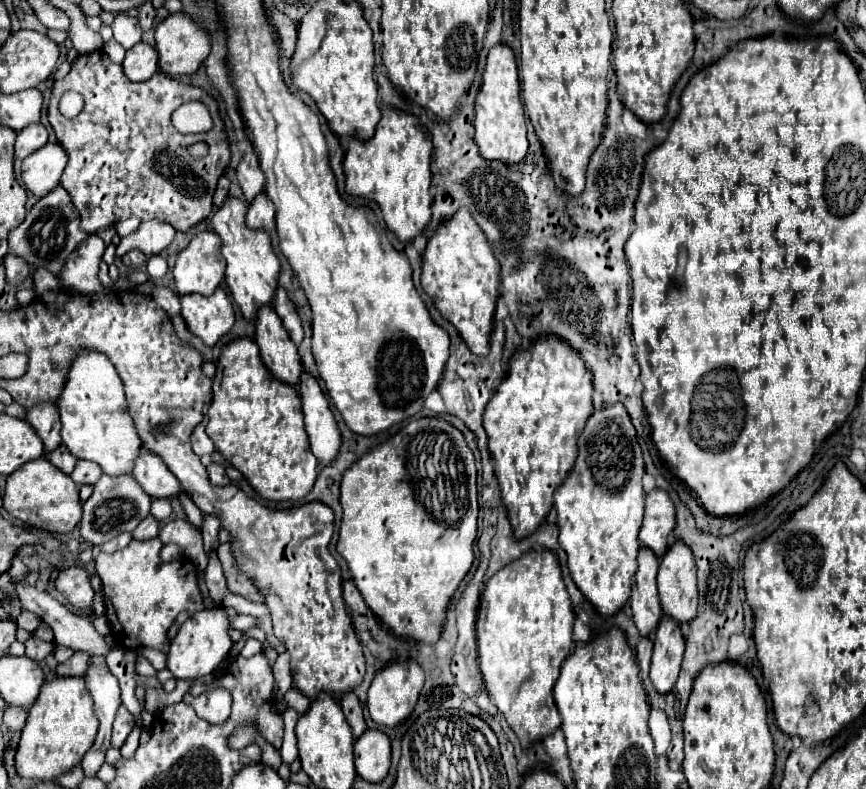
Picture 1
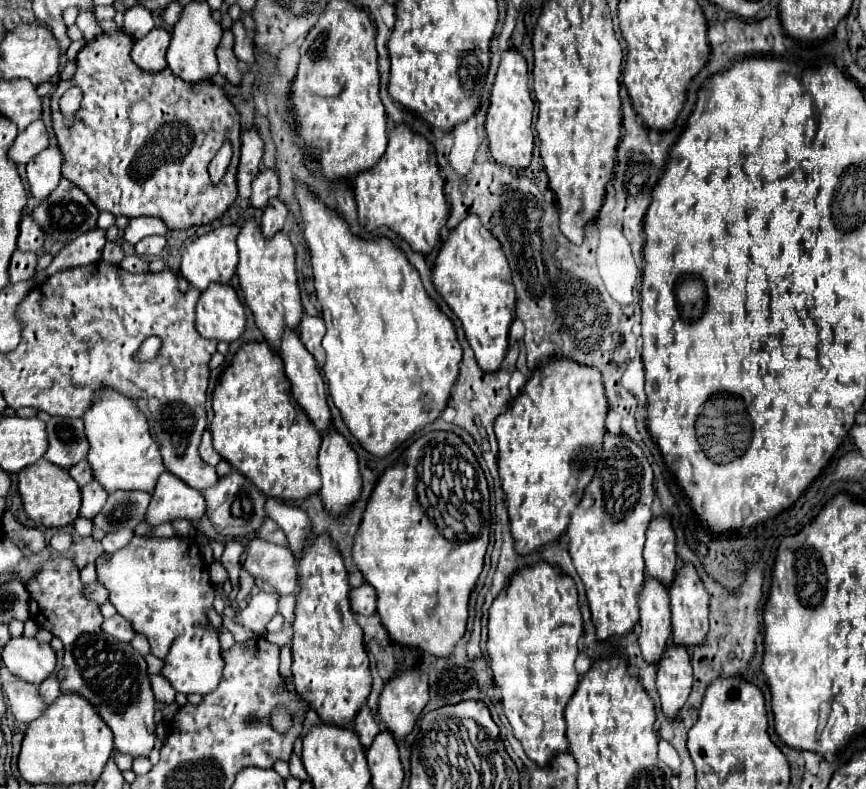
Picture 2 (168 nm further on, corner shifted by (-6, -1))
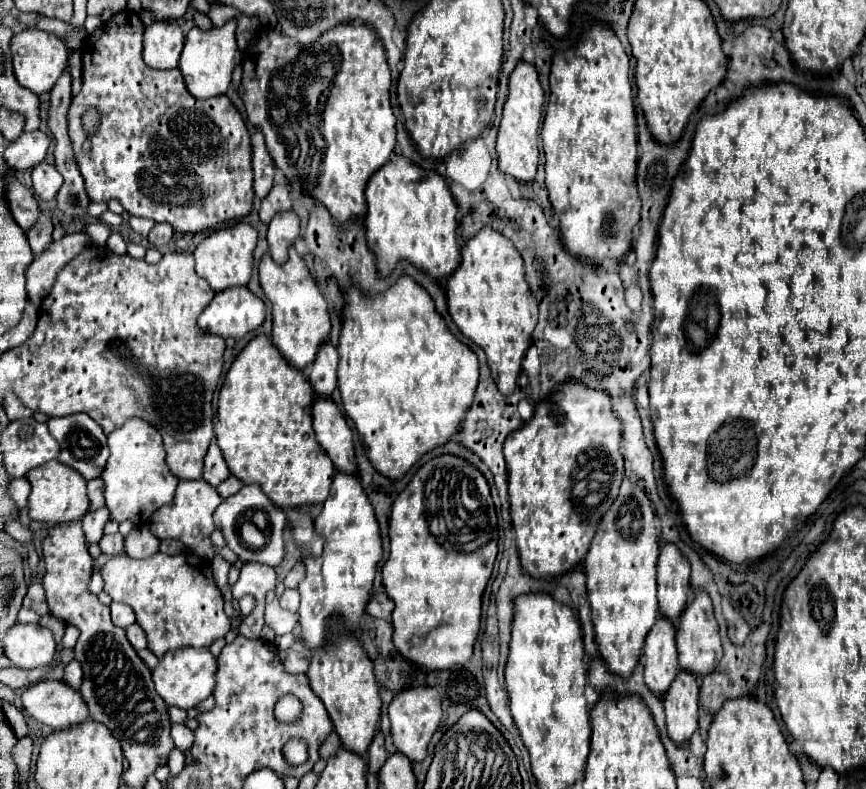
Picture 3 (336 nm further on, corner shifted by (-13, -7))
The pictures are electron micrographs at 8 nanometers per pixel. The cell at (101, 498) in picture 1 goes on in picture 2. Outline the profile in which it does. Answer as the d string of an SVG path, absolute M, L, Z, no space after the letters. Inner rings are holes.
M114 491L108 495L104 507L94 517L94 529L106 533L118 529L136 529L146 519L152 495L146 491Z

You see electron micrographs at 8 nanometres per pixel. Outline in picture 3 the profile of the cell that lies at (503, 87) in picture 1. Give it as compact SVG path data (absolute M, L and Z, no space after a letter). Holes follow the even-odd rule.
M519 61L509 79L509 97L503 107L503 119L497 135L497 159L499 169L521 183L533 181L539 165L539 127L543 115L545 91L539 83L539 75L535 65Z

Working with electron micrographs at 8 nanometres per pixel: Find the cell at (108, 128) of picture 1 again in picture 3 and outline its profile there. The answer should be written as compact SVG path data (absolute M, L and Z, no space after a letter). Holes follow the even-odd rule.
M123 9L107 23L97 27L83 41L83 89L73 97L69 109L69 137L77 157L85 191L93 201L117 197L129 215L171 223L177 233L201 233L217 223L241 219L253 205L253 169L251 169L251 135L243 117L225 95L195 99L181 77L179 69L155 71L141 57L145 25L137 13ZM87 107L99 107L103 121L93 137L85 137L81 115ZM89 143L89 151L83 145Z

